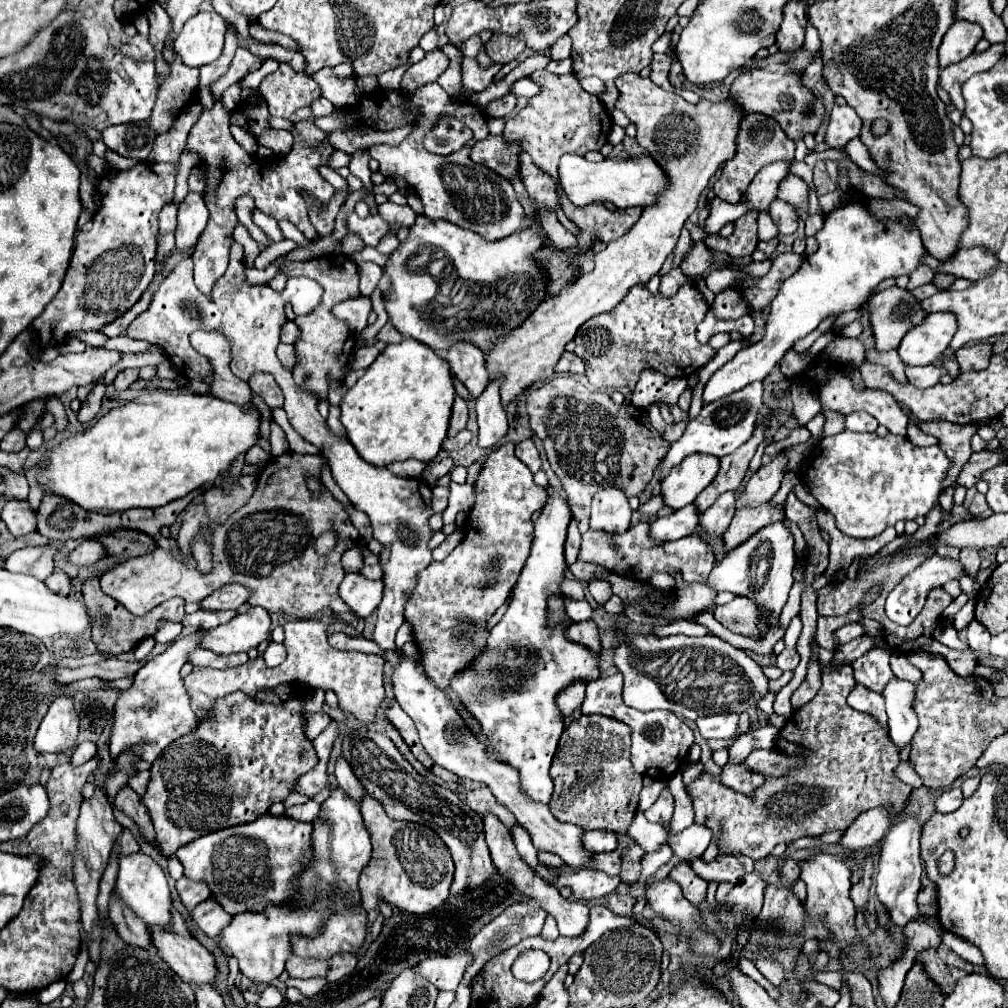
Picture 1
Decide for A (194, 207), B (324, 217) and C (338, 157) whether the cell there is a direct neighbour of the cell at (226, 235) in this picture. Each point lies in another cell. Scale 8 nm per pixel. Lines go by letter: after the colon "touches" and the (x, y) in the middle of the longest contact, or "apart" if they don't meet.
A: touches (207, 219)
B: touches (316, 205)
C: touches (330, 157)

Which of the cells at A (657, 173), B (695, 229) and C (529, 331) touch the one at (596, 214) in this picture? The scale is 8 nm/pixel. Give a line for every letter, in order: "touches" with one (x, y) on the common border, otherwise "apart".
A: touches (575, 203)
B: apart
C: touches (628, 230)

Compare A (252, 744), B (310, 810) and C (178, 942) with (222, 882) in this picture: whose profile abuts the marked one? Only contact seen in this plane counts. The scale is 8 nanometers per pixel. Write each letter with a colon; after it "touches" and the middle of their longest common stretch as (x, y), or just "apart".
A: touches (218, 830)
B: touches (297, 819)
C: apart

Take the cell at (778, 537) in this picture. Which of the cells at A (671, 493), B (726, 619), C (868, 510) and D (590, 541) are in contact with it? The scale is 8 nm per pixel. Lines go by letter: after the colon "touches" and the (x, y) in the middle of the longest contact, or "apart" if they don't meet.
A: apart
B: touches (752, 599)
C: apart
D: touches (709, 573)

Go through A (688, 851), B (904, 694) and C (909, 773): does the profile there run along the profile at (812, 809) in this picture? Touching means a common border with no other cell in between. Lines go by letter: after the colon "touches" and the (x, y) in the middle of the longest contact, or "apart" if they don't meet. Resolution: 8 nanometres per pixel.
A: touches (707, 826)
B: touches (892, 739)
C: touches (900, 778)

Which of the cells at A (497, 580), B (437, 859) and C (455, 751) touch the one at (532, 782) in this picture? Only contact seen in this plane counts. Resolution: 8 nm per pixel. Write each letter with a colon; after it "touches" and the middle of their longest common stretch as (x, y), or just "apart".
A: touches (527, 557)
B: apart
C: touches (519, 774)

